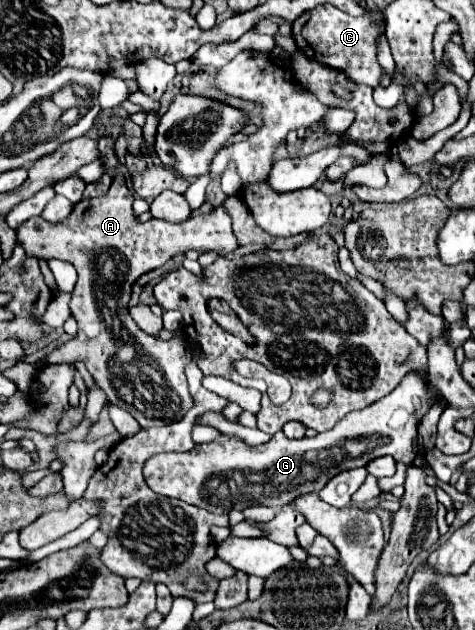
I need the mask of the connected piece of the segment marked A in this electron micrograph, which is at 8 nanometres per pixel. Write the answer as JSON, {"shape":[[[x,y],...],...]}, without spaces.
{"shape":[[[117,175],[107,195],[81,199],[73,213],[59,225],[47,223],[43,217],[25,221],[17,229],[17,241],[25,247],[27,255],[69,261],[79,273],[69,303],[79,325],[77,337],[51,351],[47,363],[81,361],[105,391],[107,399],[129,411],[137,423],[147,429],[175,423],[195,405],[185,377],[185,365],[191,361],[191,345],[181,339],[163,341],[143,333],[127,309],[131,285],[139,275],[165,265],[173,255],[191,249],[197,253],[215,251],[229,255],[237,249],[239,241],[233,233],[231,217],[221,205],[211,213],[199,213],[175,225],[161,219],[137,223],[131,203],[133,193],[125,185],[123,175]]]}

